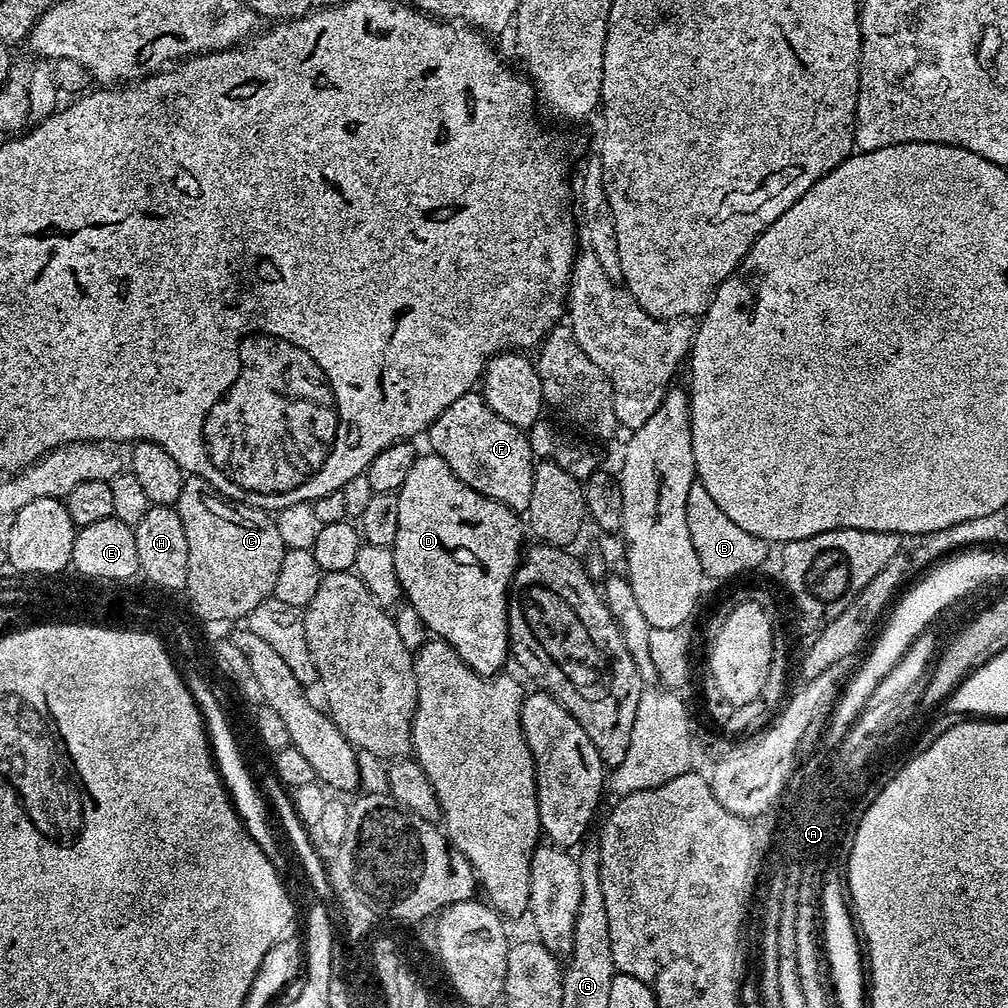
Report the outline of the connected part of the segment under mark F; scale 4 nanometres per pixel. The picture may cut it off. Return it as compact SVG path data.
M479 391L467 392L458 398L458 402L450 402L450 406L446 406L446 410L442 410L438 419L428 427L426 439L432 447L429 449L442 457L446 466L450 466L450 470L454 470L456 477L466 482L466 486L478 490L478 494L486 498L494 498L494 502L502 502L517 514L527 513L530 493L534 491L534 470L538 463L537 457L532 455L527 431L506 422L506 418L498 418Z

